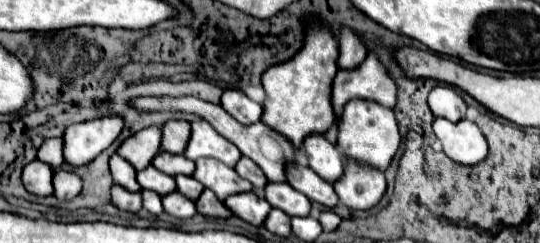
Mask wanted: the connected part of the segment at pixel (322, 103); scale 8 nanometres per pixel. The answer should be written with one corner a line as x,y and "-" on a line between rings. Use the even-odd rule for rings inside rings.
321,27
321,31
313,31
313,35
309,35
305,51
301,51
293,63
279,63
263,73
265,115
261,121
269,123
275,131
281,131
281,135
289,135
297,147
301,147
307,135
325,133
335,119
333,107
329,105
329,91
337,71
337,41
333,35
325,35
325,27

